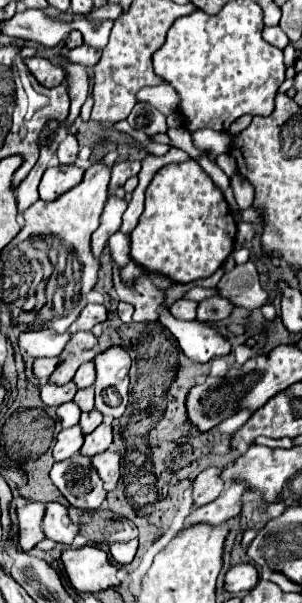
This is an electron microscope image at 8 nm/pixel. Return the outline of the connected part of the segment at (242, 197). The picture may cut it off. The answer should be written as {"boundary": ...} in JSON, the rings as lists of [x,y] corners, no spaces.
{"boundary":[[[235,174],[235,176],[231,178],[231,186],[233,186],[233,190],[235,190],[235,200],[237,200],[237,204],[239,204],[239,210],[249,208],[249,206],[253,204],[253,196],[255,196],[253,186],[251,186],[249,182],[243,182],[241,174]]]}

